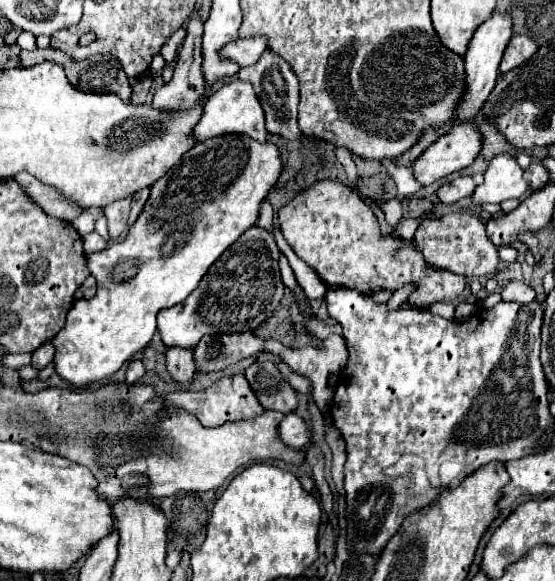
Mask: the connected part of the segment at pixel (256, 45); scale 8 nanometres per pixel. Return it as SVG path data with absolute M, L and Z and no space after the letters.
M239 38L235 42L229 42L225 46L223 52L219 52L219 56L223 56L223 60L231 60L239 66L247 66L247 64L253 64L259 60L259 56L265 52L265 44L267 40L265 38Z

